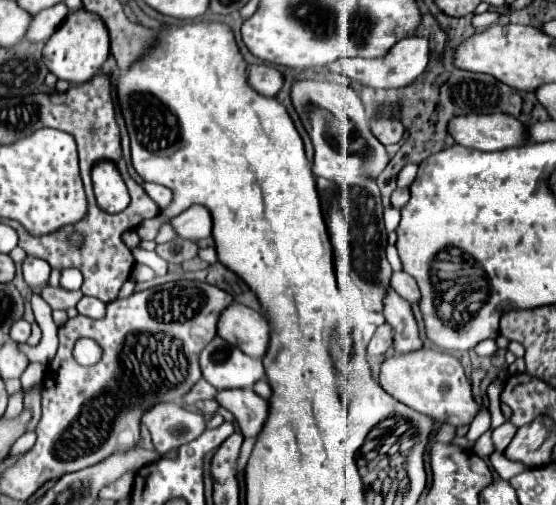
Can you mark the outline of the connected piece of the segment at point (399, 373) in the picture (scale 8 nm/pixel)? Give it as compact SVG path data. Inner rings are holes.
M420 348L408 354L390 356L380 366L380 384L392 398L432 416L436 422L462 426L470 424L478 412L478 404L472 398L470 380L466 378L460 360L446 352Z

